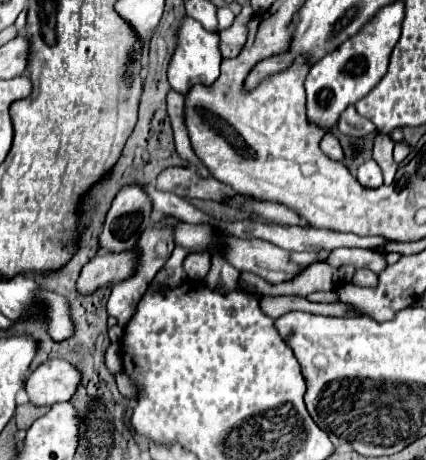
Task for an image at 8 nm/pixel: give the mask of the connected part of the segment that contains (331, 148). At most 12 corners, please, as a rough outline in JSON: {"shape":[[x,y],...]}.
{"shape":[[332,132],[320,140],[320,148],[332,160],[344,158],[342,146]]}

